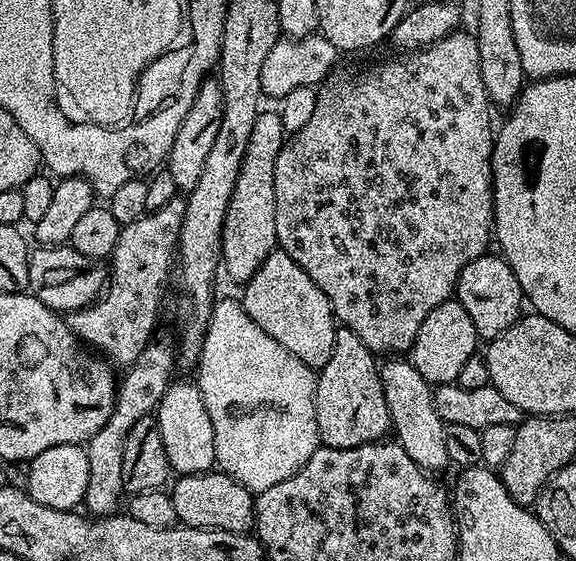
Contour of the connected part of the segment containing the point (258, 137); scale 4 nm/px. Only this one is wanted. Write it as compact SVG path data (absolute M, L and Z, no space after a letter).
M261 109L254 124L254 132L250 132L250 144L246 144L246 156L242 160L240 175L230 196L224 231L220 237L223 273L228 273L237 284L248 282L250 276L258 272L262 260L266 260L266 256L270 256L270 252L277 249L274 224L274 164L285 141L283 120L272 110Z

